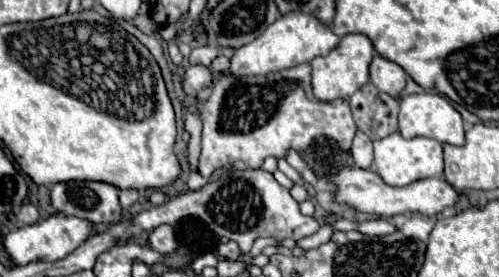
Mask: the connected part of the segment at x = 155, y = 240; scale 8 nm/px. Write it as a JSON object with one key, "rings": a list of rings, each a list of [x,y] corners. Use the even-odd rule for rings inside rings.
{"rings":[[[162,224],[158,228],[154,228],[152,236],[150,236],[150,246],[162,254],[170,254],[178,248],[178,240],[174,236],[174,228],[170,224]]]}

